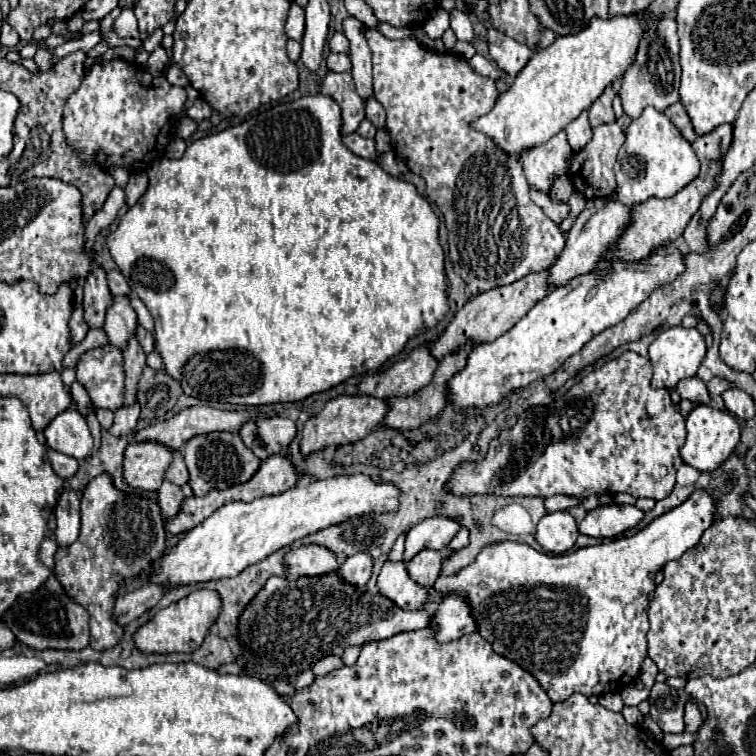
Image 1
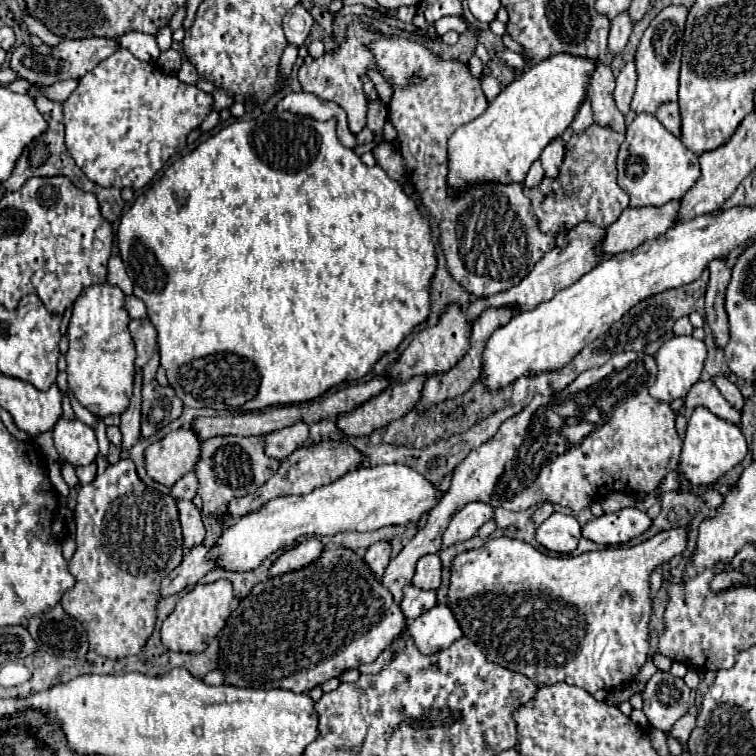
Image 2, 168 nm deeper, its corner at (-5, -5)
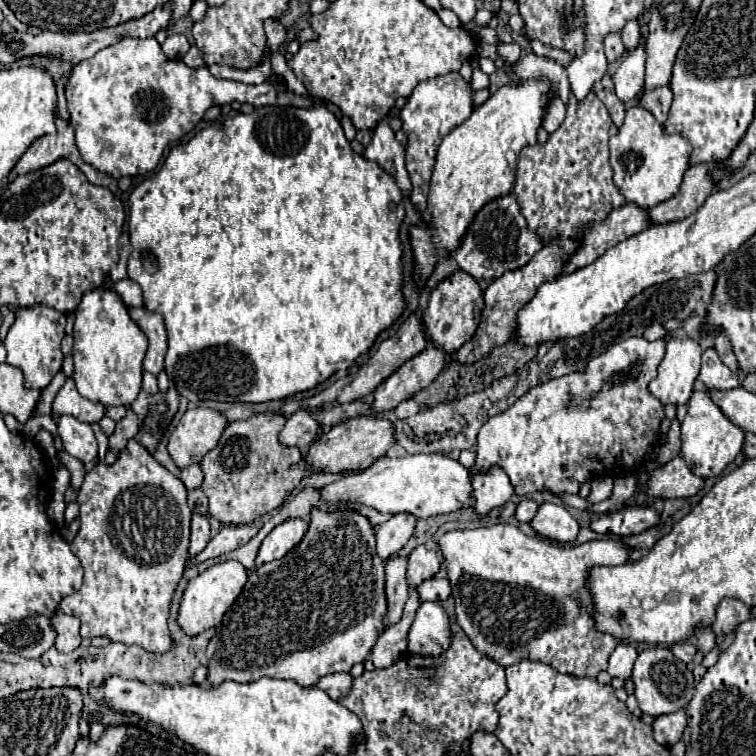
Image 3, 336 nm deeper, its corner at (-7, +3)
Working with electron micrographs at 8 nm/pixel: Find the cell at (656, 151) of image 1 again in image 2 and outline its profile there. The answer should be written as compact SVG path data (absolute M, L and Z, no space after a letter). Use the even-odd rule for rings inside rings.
M640 113L626 129L626 139L620 145L618 151L618 185L628 193L630 207L662 207L672 199L680 199L686 195L686 191L696 183L700 177L700 165L698 155L694 155L678 137L674 137L670 131L664 131L664 125L650 113Z

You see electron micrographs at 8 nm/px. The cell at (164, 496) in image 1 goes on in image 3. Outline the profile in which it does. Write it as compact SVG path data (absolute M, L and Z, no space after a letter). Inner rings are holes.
M192 515L192 535L190 535L190 555L200 553L210 541L210 523L204 515Z

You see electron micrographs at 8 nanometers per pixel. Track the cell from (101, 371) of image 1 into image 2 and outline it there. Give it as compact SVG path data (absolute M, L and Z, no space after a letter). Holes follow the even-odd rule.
M108 283L88 287L88 291L82 291L80 299L74 303L68 325L70 349L66 353L68 389L80 401L80 405L96 417L120 415L130 403L136 373L136 349L128 331L128 323L130 317L126 313L124 293L120 287Z

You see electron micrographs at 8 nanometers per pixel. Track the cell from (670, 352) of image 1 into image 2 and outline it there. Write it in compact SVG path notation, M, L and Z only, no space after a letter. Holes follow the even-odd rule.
M690 335L686 337L672 337L668 339L656 353L656 363L658 363L658 379L656 385L650 389L650 395L658 401L674 401L674 399L684 399L690 387L700 379L702 367L706 359L706 347L704 341L694 339Z

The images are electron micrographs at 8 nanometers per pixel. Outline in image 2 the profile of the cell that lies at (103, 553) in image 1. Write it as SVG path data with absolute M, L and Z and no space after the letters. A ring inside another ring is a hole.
M120 459L112 465L108 465L104 469L104 473L96 475L96 479L88 485L82 485L80 491L78 491L78 499L76 499L76 509L74 509L74 515L76 515L76 553L74 557L70 559L68 567L72 571L72 575L76 577L76 585L72 589L68 589L64 595L62 595L62 607L64 611L76 619L78 623L82 623L82 627L86 629L88 633L88 643L90 643L90 649L96 651L98 655L102 657L108 657L108 659L120 659L120 657L128 657L128 655L138 655L148 637L152 635L154 631L154 623L156 623L156 617L158 617L158 601L160 601L160 583L162 579L166 579L170 575L170 571L174 567L178 567L182 563L182 529L180 529L180 519L178 519L178 509L176 509L176 499L172 495L164 495L160 493L158 489L154 487L148 487L136 473L136 467L134 467L134 461L132 459Z

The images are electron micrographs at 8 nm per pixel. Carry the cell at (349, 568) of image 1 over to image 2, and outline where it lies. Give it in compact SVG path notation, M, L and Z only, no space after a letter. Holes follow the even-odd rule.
M378 541L374 545L368 547L366 555L364 555L364 561L368 563L368 567L372 567L372 571L376 571L376 577L380 579L388 561L390 561L390 553L392 553L392 547L390 547L390 541Z

